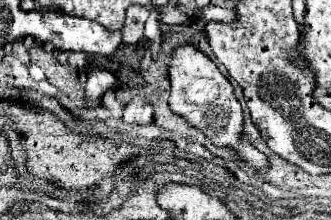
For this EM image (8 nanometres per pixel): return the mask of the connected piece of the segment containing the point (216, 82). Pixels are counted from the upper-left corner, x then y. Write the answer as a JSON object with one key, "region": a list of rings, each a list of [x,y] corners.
{"region":[[[184,44],[178,46],[170,54],[168,62],[168,74],[172,82],[172,92],[170,92],[170,108],[174,114],[182,116],[186,122],[192,126],[200,128],[216,146],[230,146],[238,152],[238,156],[246,162],[250,162],[256,170],[266,168],[266,158],[262,158],[262,152],[254,150],[246,138],[242,138],[242,106],[234,96],[234,88],[226,76],[218,70],[218,66],[196,46]]]}

